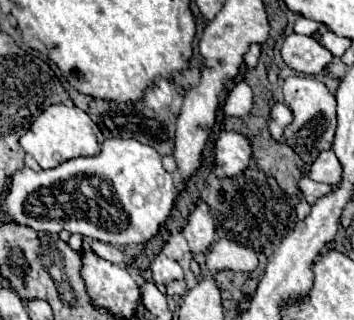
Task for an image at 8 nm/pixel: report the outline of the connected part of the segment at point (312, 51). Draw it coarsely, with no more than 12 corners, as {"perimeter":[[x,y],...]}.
{"perimeter":[[286,36],[280,54],[292,70],[318,76],[332,60],[316,38]]}

